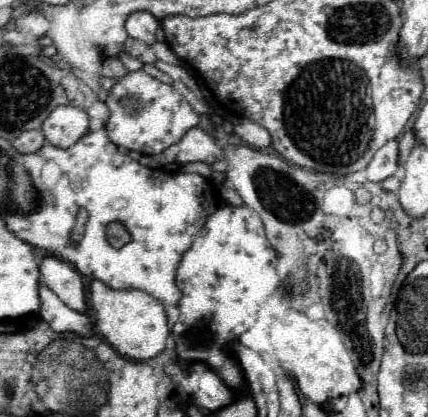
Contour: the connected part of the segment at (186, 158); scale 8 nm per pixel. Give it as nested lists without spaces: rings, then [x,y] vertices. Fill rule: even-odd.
[[[200,127],[190,129],[178,143],[170,145],[162,153],[162,163],[180,163],[180,165],[194,163],[194,161],[202,161],[202,163],[212,165],[218,159],[222,159],[222,149]]]

